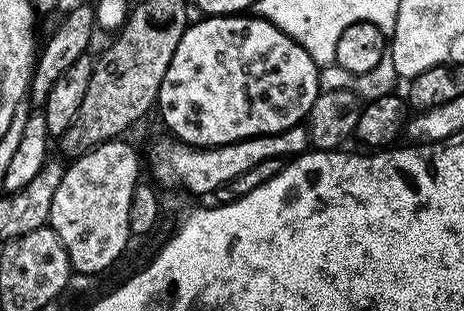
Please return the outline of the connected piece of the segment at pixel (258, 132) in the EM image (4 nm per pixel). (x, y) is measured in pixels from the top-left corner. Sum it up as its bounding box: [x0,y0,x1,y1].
[158,16,320,148]

